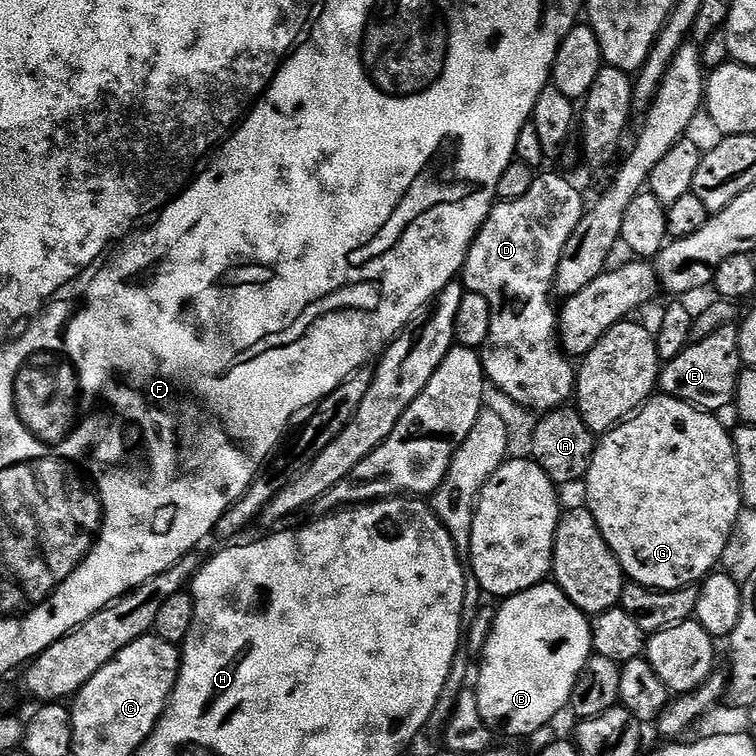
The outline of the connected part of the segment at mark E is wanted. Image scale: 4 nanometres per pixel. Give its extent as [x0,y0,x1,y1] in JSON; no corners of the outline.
[658,327,741,414]

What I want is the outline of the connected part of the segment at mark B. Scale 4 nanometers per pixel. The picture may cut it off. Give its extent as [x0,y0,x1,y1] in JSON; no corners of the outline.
[474,582,593,738]

